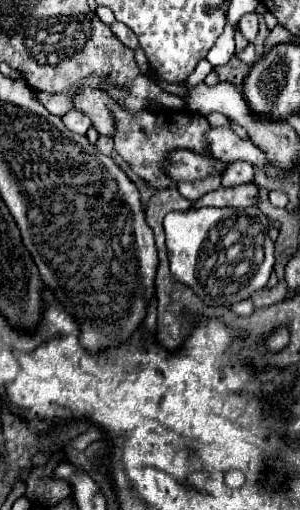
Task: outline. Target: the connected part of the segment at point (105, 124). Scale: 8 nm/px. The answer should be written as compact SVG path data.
M83 88L73 97L73 109L83 110L91 118L92 126L99 134L113 134L113 118L105 108L105 100L109 96L99 89Z

